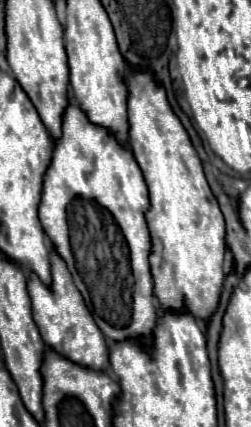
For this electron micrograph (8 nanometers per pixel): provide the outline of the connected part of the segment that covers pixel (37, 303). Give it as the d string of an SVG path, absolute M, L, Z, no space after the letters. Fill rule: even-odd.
M54 249L50 253L50 265L52 265L52 283L48 287L34 273L30 273L28 277L32 315L44 343L48 347L54 347L54 351L62 351L62 355L74 359L74 363L82 363L82 367L108 369L108 341L98 329L80 291L76 289L72 275L66 269L66 263L60 259L60 255Z

